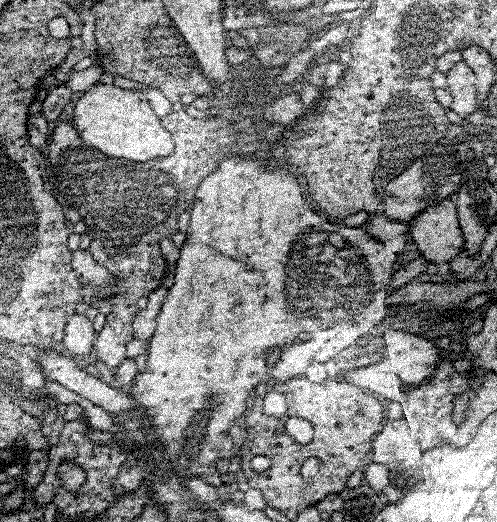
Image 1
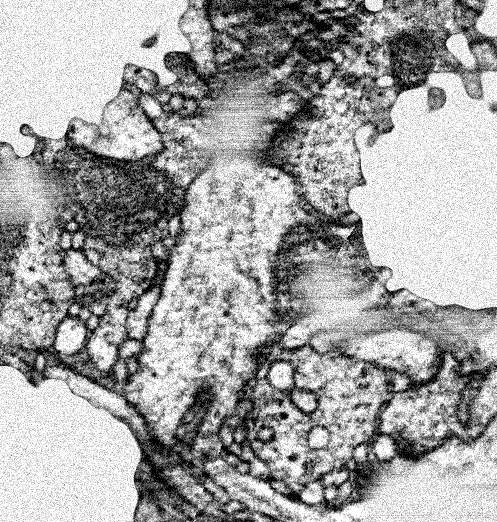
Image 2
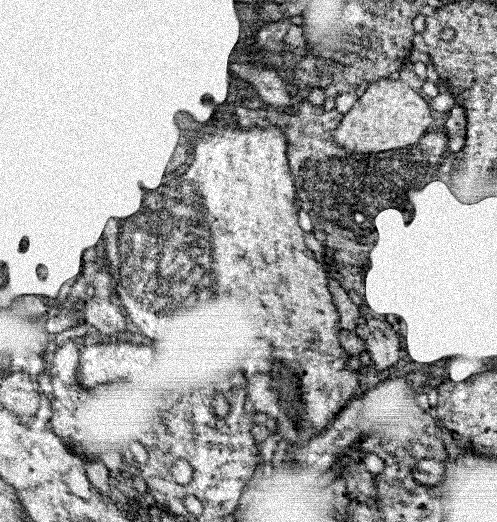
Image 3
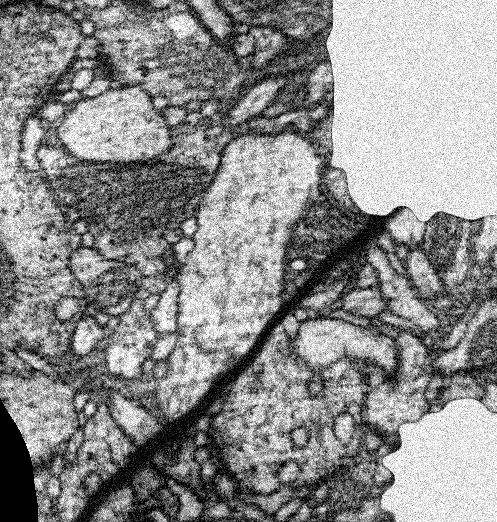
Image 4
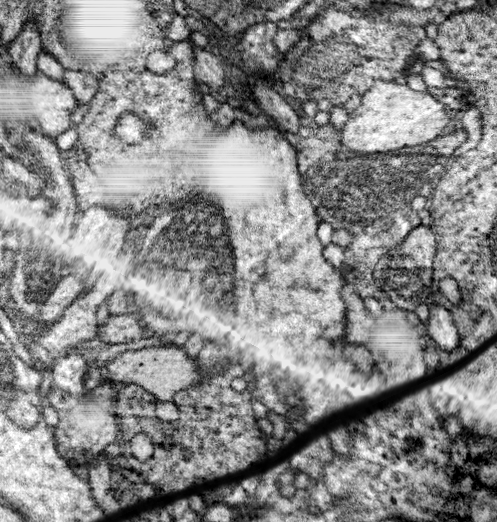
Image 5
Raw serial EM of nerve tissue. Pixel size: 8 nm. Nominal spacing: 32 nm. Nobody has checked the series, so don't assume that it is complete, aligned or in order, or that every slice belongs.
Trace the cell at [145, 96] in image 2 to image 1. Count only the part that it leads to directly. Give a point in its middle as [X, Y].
[161, 105]

